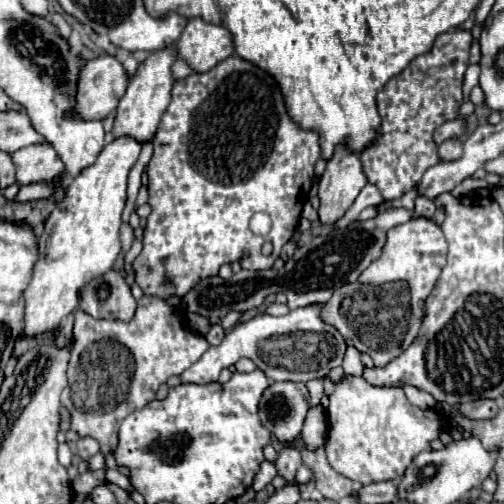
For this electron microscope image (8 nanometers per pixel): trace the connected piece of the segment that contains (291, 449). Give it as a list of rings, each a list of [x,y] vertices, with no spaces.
[[[283,446],[283,450],[279,452],[279,458],[275,462],[277,466],[277,474],[283,476],[287,482],[295,482],[295,474],[297,468],[301,466],[301,454],[295,446]]]

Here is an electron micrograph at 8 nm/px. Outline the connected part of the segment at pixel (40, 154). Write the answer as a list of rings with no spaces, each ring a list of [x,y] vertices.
[[[33,144],[23,150],[17,150],[11,154],[13,164],[15,164],[15,176],[17,184],[35,184],[35,182],[45,182],[53,186],[53,198],[55,202],[63,200],[65,186],[63,180],[55,182],[57,176],[63,176],[65,168],[63,162],[59,160],[57,152],[51,148],[51,144]]]

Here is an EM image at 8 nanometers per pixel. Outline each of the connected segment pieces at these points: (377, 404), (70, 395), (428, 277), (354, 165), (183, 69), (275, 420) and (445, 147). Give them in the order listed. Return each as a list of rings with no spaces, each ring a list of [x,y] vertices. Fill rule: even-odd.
[[[345,376],[345,380],[335,386],[335,392],[329,396],[327,418],[329,418],[329,434],[325,442],[325,452],[329,464],[345,478],[351,478],[361,484],[399,480],[405,468],[411,464],[411,460],[419,452],[431,450],[431,442],[437,440],[447,428],[447,416],[443,412],[439,414],[435,408],[423,410],[419,406],[413,406],[401,388],[371,386],[357,376]]]
[[[143,296],[137,304],[135,318],[131,322],[119,320],[99,320],[89,316],[83,310],[75,312],[73,340],[71,340],[71,358],[67,368],[67,388],[61,392],[61,404],[71,414],[71,430],[79,436],[91,436],[99,440],[101,452],[107,454],[117,448],[117,432],[121,422],[135,410],[145,408],[155,400],[155,392],[169,376],[179,376],[187,370],[199,356],[209,348],[205,336],[193,334],[185,328],[181,308],[169,306],[159,296]]]
[[[415,218],[405,224],[393,226],[387,232],[387,242],[383,246],[381,256],[375,262],[371,262],[369,268],[363,270],[361,278],[355,284],[343,284],[341,288],[333,292],[333,298],[325,304],[323,320],[335,326],[341,332],[341,336],[347,340],[347,344],[351,342],[359,352],[367,352],[373,358],[375,366],[385,366],[393,358],[397,358],[417,338],[417,332],[419,332],[419,326],[425,314],[425,300],[431,294],[431,290],[435,288],[435,282],[445,262],[447,262],[447,240],[441,228],[433,220]],[[345,298],[347,298],[347,316],[343,314],[343,308],[341,308]]]
[[[337,146],[333,158],[327,162],[325,174],[319,180],[321,224],[335,224],[349,210],[365,184],[367,178],[363,176],[359,156],[343,146]]]
[[[177,58],[177,60],[173,62],[173,66],[171,66],[171,72],[173,72],[173,78],[179,80],[179,78],[187,78],[193,70],[191,70],[181,58]]]
[[[273,382],[263,392],[263,398],[259,402],[261,424],[267,430],[271,430],[271,434],[275,434],[281,444],[291,444],[301,434],[307,412],[309,412],[309,390],[305,388],[303,382]]]
[[[445,140],[445,142],[439,146],[439,158],[441,158],[443,162],[457,160],[461,154],[463,154],[463,144],[461,144],[459,140]]]

